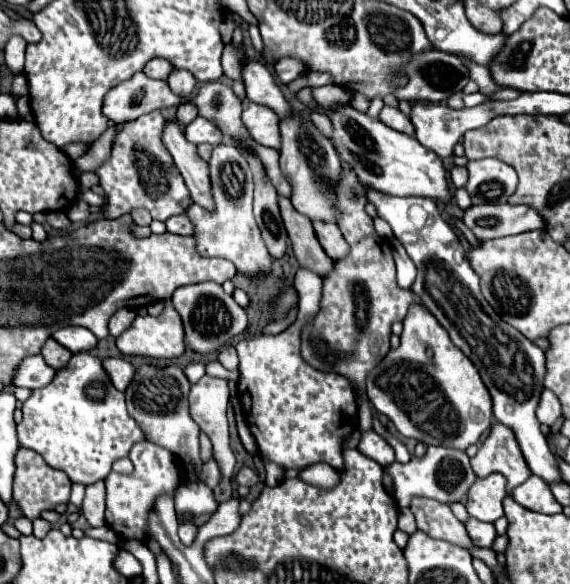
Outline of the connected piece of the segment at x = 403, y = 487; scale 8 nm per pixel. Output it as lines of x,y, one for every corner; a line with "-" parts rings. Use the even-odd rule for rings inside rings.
429,445
423,457
411,457
411,461
401,467
397,467
397,461
395,461
383,467
383,471
393,479
395,501
399,507
409,507
413,497
429,497
439,503
451,505
451,503
463,501
471,485
477,481
477,475
471,469
469,455
465,451
451,449
451,447
435,447
435,445

